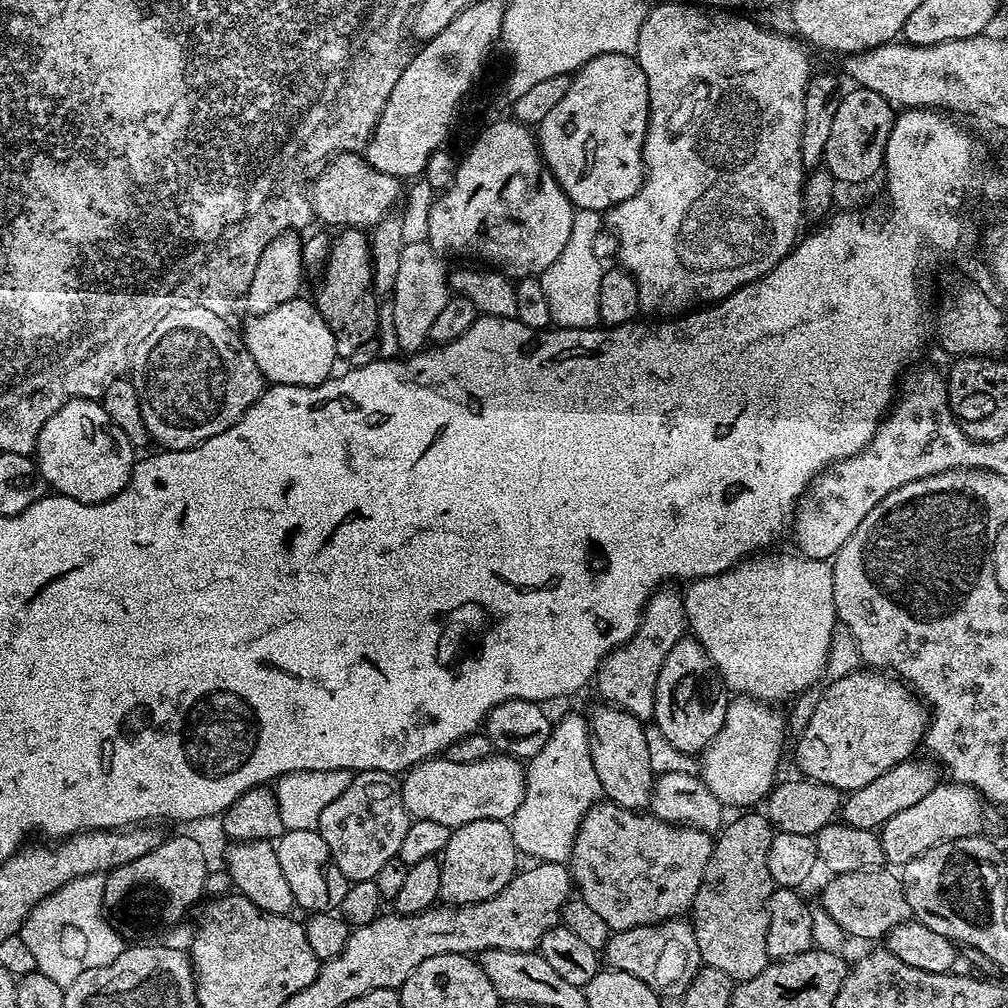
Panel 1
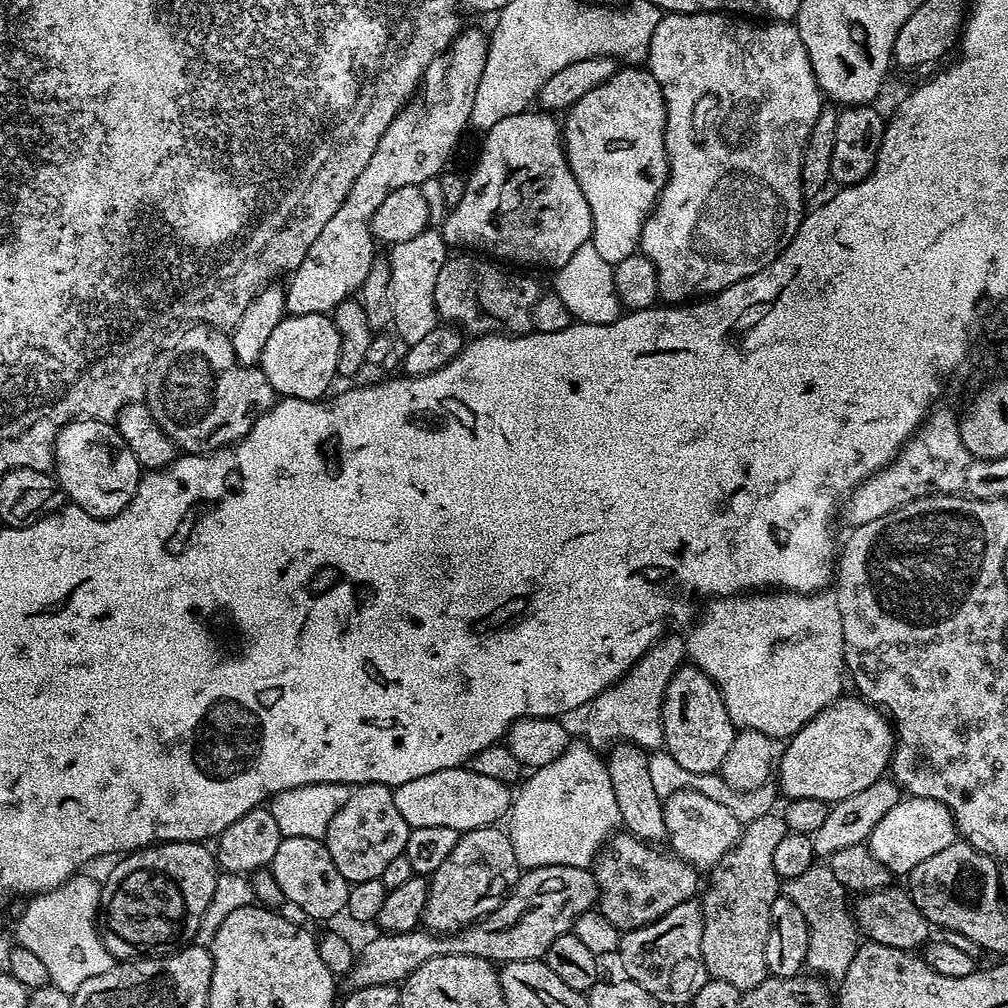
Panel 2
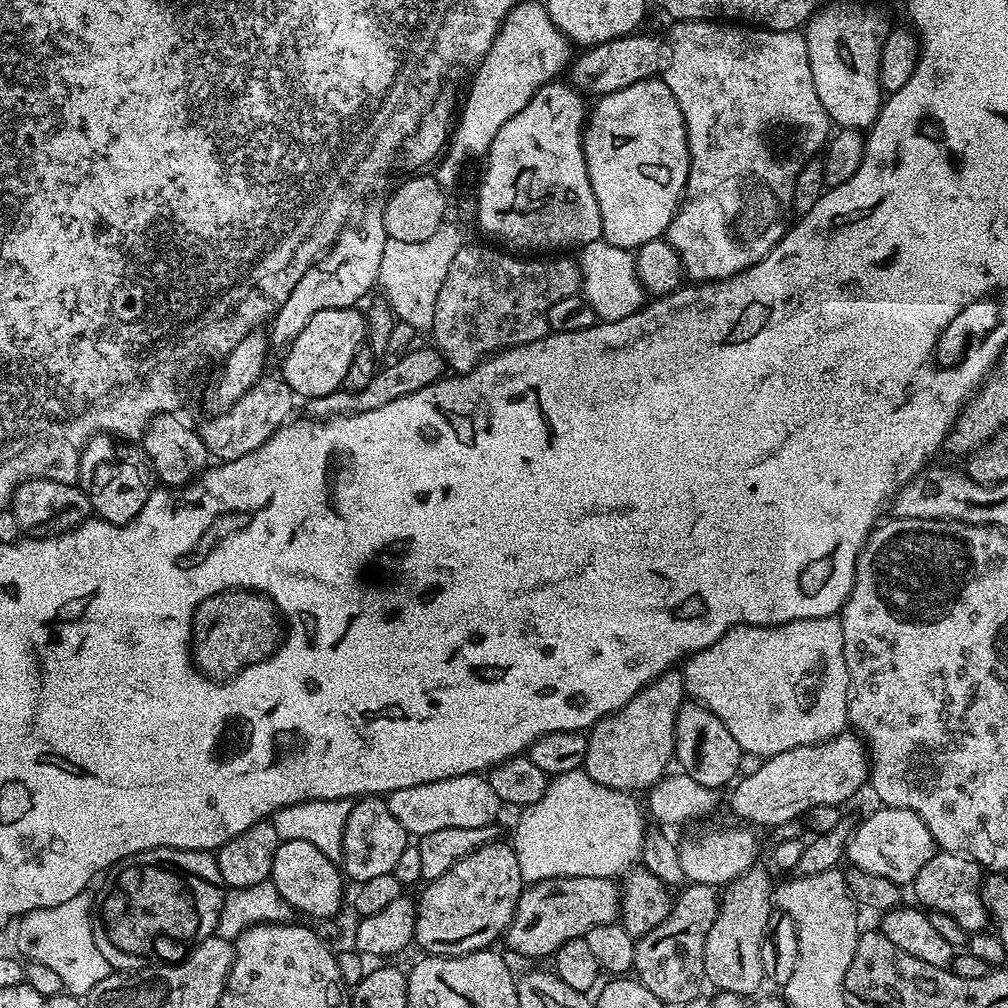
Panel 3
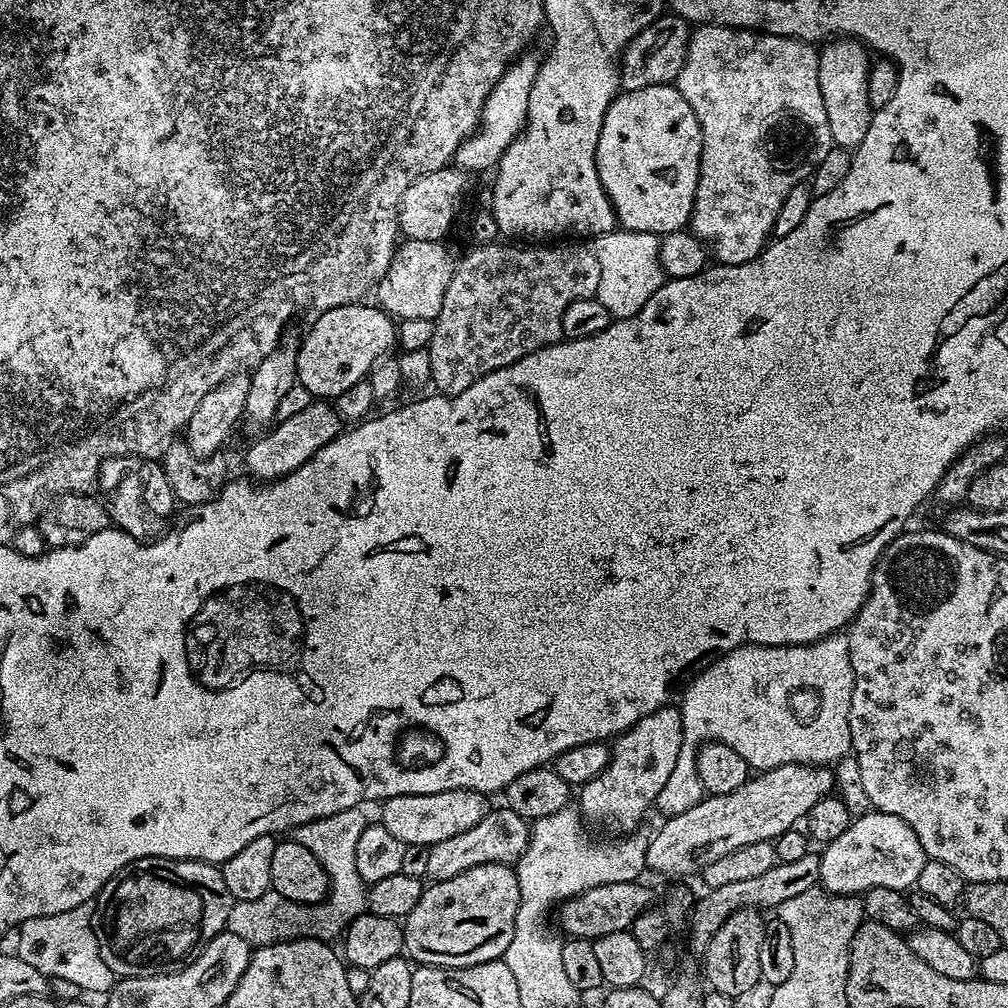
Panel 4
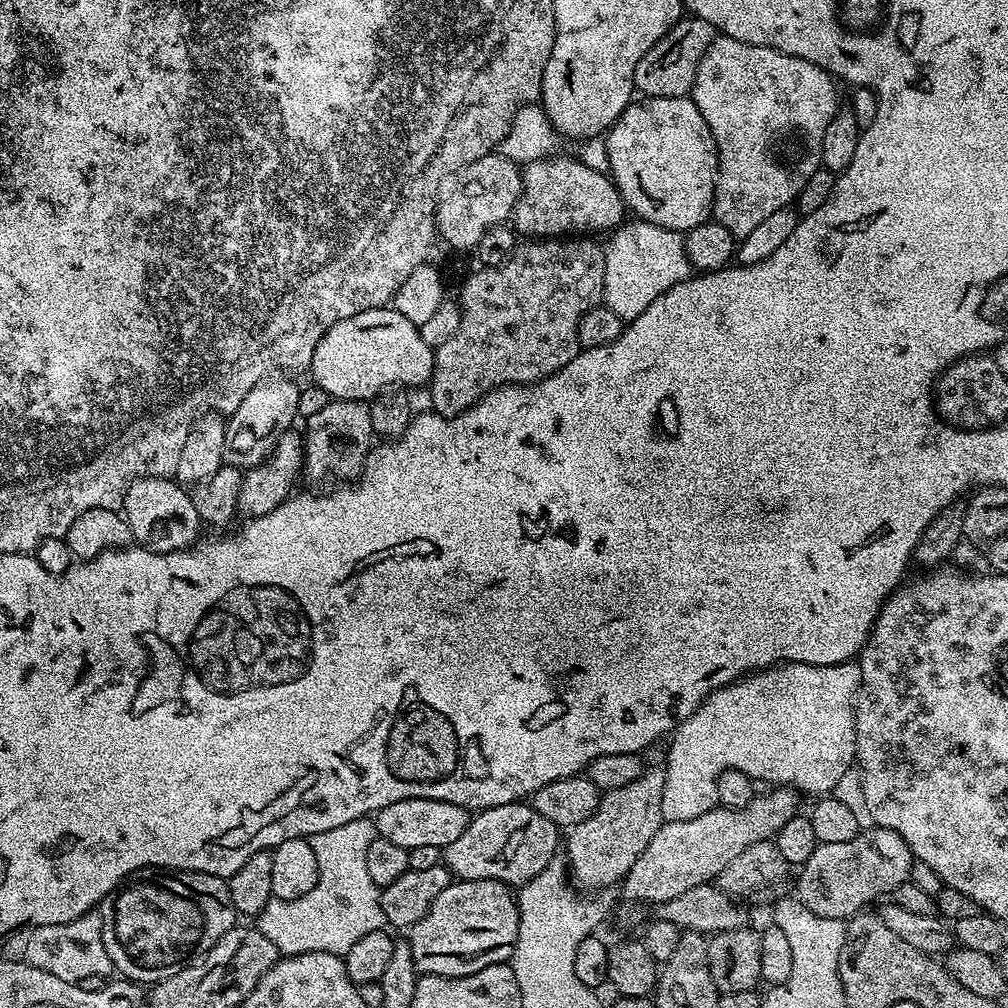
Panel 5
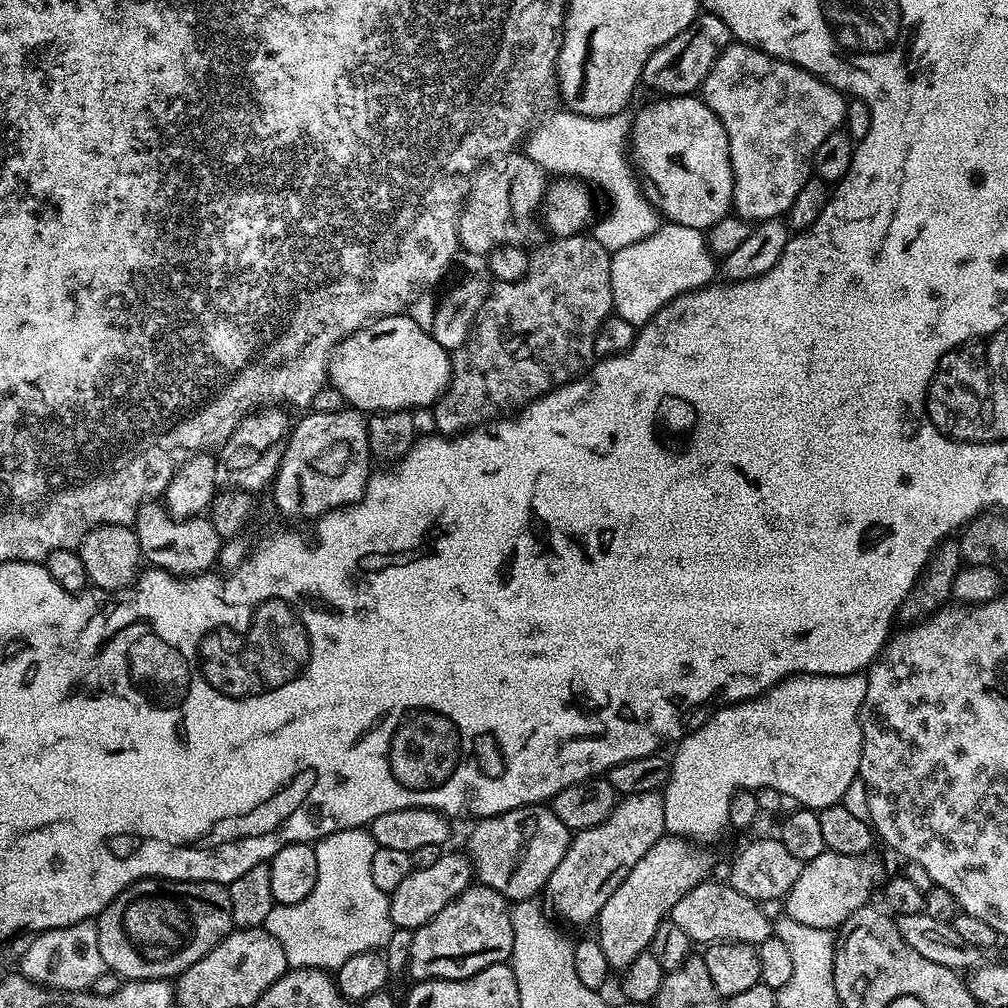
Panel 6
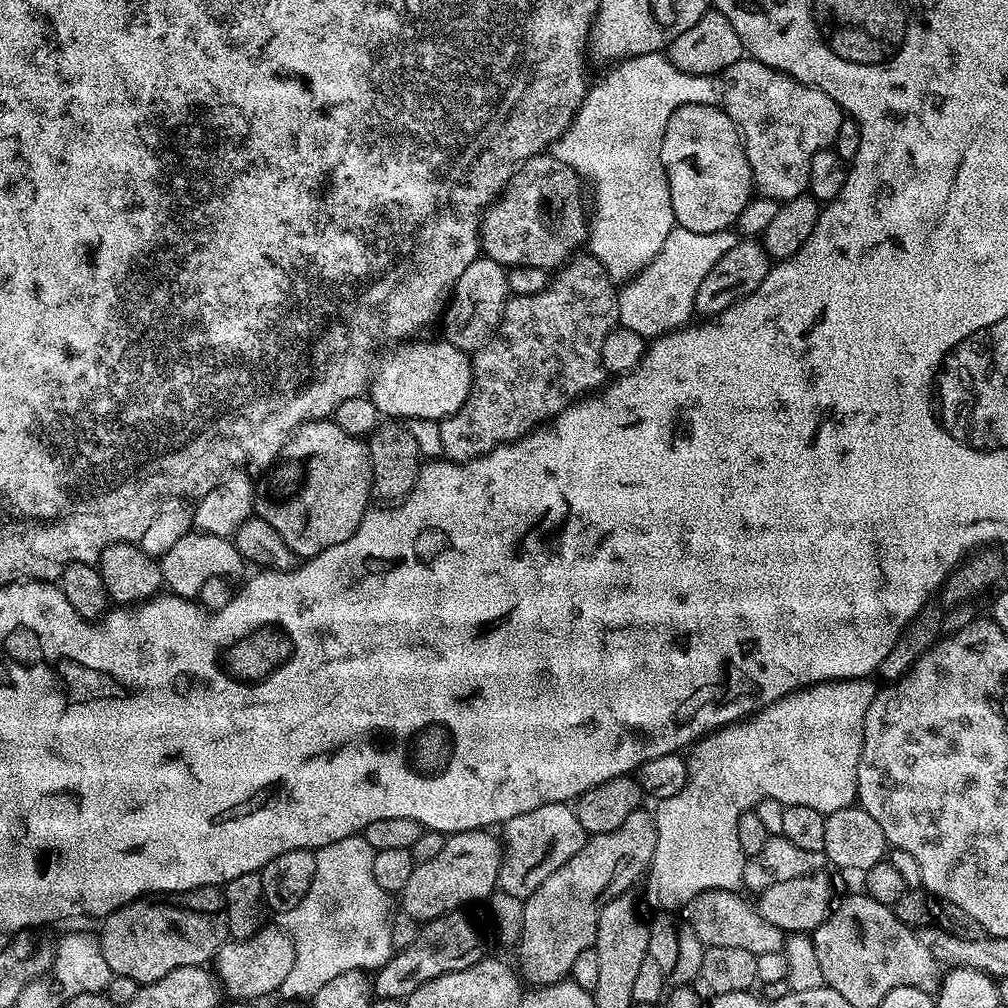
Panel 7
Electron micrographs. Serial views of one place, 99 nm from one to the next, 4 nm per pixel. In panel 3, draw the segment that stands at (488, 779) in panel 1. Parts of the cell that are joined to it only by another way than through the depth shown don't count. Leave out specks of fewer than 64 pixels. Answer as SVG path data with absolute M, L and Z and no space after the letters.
M483 775L442 778L438 782L426 782L418 786L406 786L402 790L387 793L390 814L402 822L402 826L413 837L430 834L430 830L446 830L450 826L486 826L493 823L502 811L498 794L488 785Z

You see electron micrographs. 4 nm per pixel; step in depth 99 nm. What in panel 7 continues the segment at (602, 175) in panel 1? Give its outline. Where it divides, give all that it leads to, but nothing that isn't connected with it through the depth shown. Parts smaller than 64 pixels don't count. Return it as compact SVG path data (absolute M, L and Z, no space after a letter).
M687 104L666 122L662 162L669 182L673 218L679 227L710 234L731 229L742 206L753 199L754 185L744 139L736 123L716 104Z

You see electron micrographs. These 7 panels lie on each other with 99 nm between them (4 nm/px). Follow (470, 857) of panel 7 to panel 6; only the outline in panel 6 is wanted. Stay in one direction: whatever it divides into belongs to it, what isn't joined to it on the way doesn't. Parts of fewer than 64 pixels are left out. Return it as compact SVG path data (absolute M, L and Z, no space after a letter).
M445 851L434 862L434 866L425 868L413 868L402 883L398 885L398 890L390 893L388 898L388 916L392 919L393 925L398 928L418 929L438 910L445 908L451 900L458 898L465 892L474 880L474 867L471 859L463 851Z

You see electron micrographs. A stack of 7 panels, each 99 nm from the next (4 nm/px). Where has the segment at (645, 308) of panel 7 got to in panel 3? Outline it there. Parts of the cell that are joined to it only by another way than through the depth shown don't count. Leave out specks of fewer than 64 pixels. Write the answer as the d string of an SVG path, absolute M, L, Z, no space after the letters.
M606 239L584 245L578 252L580 292L601 321L630 318L646 303L646 293L636 276L636 261L627 248L614 246Z

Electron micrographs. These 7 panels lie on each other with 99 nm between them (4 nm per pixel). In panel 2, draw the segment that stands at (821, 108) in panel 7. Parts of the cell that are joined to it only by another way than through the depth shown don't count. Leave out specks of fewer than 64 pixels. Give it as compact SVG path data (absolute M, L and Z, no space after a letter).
M670 12L661 15L658 26L654 26L654 34L650 38L646 53L646 67L660 83L662 98L666 102L664 145L668 155L668 180L660 191L660 199L656 201L655 209L649 212L644 222L638 248L650 258L650 262L654 262L659 299L675 306L693 298L704 298L709 294L718 293L734 282L753 276L765 267L769 259L768 251L781 243L780 235L783 234L784 228L785 233L791 234L800 227L800 222L806 215L806 197L800 183L802 154L810 138L810 130L814 130L814 122L818 122L820 117L822 93L810 66L802 34L798 34L796 25L792 22L753 22L748 18L737 18L735 15L719 12Z

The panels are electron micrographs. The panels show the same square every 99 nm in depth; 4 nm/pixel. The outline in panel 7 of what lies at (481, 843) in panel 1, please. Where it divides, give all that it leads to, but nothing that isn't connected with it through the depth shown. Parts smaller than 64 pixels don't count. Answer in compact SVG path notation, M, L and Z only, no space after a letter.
M463 911L451 912L439 916L437 920L427 921L410 946L399 949L374 972L374 992L382 998L398 998L404 1000L418 986L438 978L442 974L450 974L458 970L466 970L479 960L485 959L484 936L476 929L476 924Z

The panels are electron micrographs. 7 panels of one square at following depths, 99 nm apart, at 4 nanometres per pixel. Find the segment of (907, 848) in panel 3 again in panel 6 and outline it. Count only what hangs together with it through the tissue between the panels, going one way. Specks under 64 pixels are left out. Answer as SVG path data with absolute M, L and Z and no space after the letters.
M827 850L818 854L818 858L807 861L802 874L798 874L798 882L794 882L787 896L783 897L783 915L794 918L794 922L802 922L802 926L839 929L854 910L865 907L871 901L868 899L872 896L872 872L866 861L864 856Z

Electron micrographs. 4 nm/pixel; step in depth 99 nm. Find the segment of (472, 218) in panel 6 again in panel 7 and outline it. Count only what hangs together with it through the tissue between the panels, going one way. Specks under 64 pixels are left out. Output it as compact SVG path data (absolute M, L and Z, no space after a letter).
M551 154L531 156L508 179L508 185L499 197L489 204L480 221L480 246L483 255L509 269L536 266L555 270L567 264L579 249L576 247L583 245L588 238L590 216L586 210L584 213L584 192L586 196L582 178L573 168L566 166L566 162L558 162L558 158Z

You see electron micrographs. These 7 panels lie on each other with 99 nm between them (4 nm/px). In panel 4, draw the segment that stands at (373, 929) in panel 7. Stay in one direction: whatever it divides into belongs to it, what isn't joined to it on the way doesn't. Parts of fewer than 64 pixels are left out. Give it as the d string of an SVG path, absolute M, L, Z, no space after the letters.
M363 807L347 808L336 814L306 822L294 829L294 839L322 866L328 875L328 895L321 904L299 904L269 891L260 900L235 901L230 910L227 931L238 934L246 943L259 946L278 940L322 940L332 942L347 929L353 920L363 916L368 906L368 888L362 874L358 874L358 838L370 823Z

